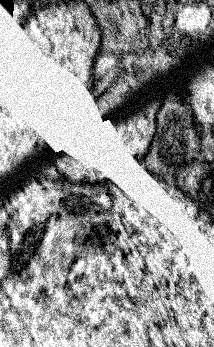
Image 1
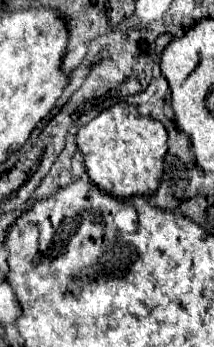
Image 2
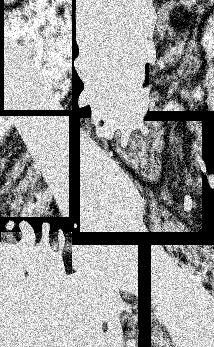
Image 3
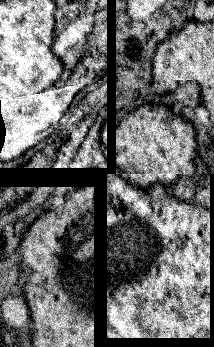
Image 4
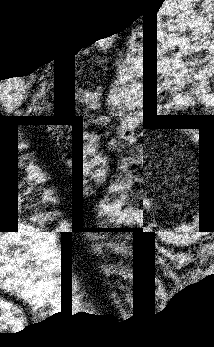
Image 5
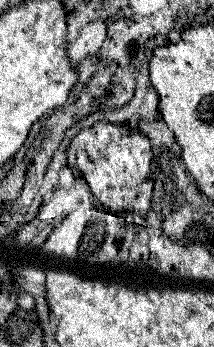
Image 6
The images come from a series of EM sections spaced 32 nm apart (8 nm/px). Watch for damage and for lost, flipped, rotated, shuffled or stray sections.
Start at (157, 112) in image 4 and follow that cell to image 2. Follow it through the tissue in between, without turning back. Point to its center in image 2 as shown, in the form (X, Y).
(123, 152)

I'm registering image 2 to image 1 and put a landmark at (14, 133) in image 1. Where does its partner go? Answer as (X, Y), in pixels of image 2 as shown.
(10, 88)

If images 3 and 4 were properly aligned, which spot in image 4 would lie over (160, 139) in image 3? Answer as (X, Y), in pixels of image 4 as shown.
(191, 141)

